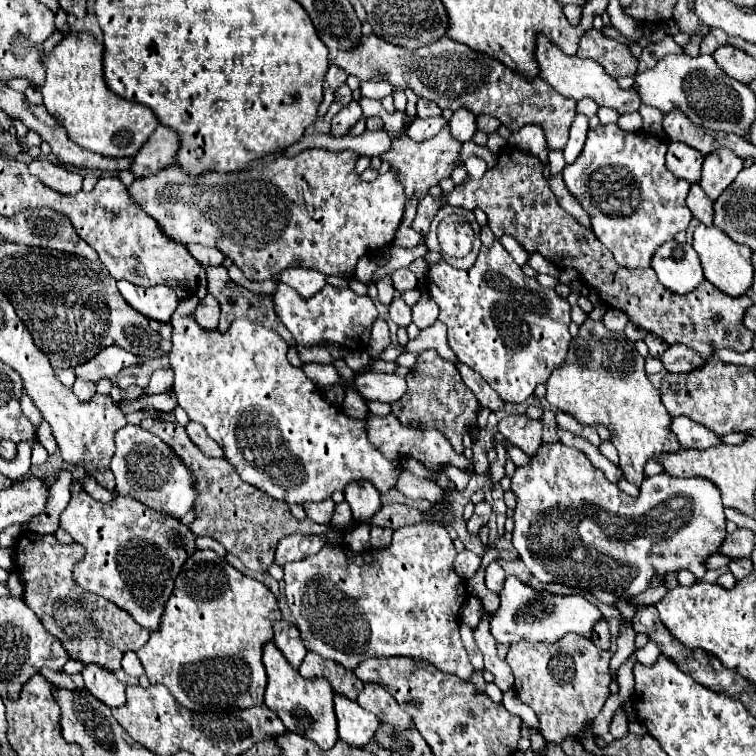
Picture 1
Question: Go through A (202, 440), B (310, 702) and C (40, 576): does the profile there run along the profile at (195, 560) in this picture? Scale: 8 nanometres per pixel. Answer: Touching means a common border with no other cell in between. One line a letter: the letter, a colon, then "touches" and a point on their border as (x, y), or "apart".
A: apart
B: touches (264, 670)
C: touches (144, 643)

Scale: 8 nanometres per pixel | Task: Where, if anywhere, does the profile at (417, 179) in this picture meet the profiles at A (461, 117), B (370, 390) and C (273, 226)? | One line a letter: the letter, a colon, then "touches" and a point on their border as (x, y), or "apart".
A: touches (452, 134)
B: apart
C: touches (400, 180)

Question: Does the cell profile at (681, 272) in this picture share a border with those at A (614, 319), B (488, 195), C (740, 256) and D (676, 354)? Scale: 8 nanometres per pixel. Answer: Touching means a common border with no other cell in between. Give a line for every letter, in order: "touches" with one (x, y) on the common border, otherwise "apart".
A: apart
B: touches (670, 289)
C: touches (699, 261)
D: apart

